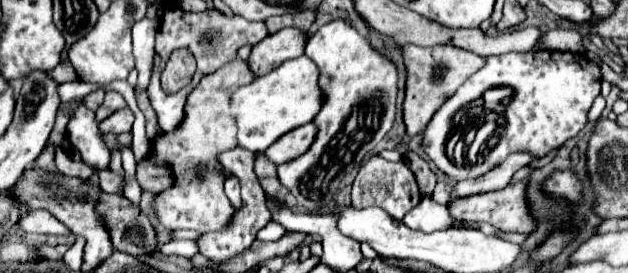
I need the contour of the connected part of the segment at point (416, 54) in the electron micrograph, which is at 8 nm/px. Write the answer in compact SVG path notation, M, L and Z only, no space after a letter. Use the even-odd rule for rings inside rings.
M405 45L403 59L407 67L407 89L403 103L403 119L407 125L407 135L419 135L425 131L433 113L473 75L477 69L485 65L485 57L463 51L463 79L453 79L453 71L457 67L457 49L453 45L437 45L437 47L417 47Z

